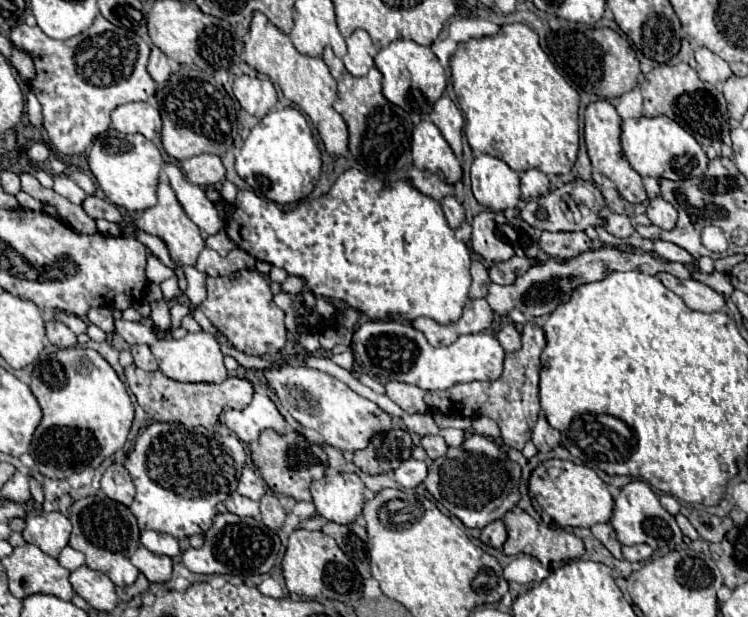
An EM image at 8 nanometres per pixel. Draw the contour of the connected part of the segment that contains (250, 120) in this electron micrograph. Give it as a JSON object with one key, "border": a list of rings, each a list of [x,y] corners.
{"border":[[[276,90],[274,108],[260,120],[241,106],[237,120],[242,131],[232,136],[237,147],[235,170],[256,194],[262,192],[262,196],[272,202],[290,204],[306,198],[314,190],[320,178],[322,156],[306,118],[296,108],[283,106],[278,97]]]}

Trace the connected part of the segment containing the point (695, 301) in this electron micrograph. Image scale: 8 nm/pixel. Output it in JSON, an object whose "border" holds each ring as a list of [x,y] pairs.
{"border":[[[658,274],[658,278],[662,280],[662,284],[672,290],[674,294],[678,294],[686,306],[690,310],[698,310],[698,312],[718,312],[726,306],[726,298],[720,296],[718,292],[714,292],[712,288],[704,286],[702,282],[696,282],[696,280],[678,280],[676,276],[672,274]]]}

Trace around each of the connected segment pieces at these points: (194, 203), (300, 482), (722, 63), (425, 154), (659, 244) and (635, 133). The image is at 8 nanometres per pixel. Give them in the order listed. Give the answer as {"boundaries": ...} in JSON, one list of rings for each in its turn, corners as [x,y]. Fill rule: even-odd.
{"boundaries":[[[[172,160],[164,162],[164,172],[166,172],[170,186],[174,188],[184,212],[200,228],[200,234],[206,238],[206,236],[212,236],[214,232],[220,232],[224,228],[224,222],[218,216],[214,204],[210,204],[210,200],[206,198],[204,190],[200,186],[194,186],[184,176],[184,172],[176,164],[172,164]]],[[[274,430],[260,432],[258,440],[252,442],[252,462],[260,470],[262,478],[274,490],[276,494],[282,496],[292,496],[296,500],[312,500],[310,496],[310,484],[314,480],[320,480],[326,472],[326,452],[322,450],[320,444],[314,444],[306,440],[304,436],[298,438],[296,432],[286,432],[278,434]],[[290,454],[294,454],[294,460],[290,462]]],[[[708,48],[696,50],[696,62],[698,62],[698,68],[696,68],[698,76],[710,84],[720,84],[732,74],[728,62],[716,56],[714,52],[710,52]]],[[[422,120],[420,124],[414,126],[412,158],[414,158],[414,166],[418,170],[444,172],[444,176],[450,184],[456,184],[462,178],[460,162],[454,156],[450,144],[444,140],[440,130],[428,120]]],[[[664,240],[654,242],[654,254],[660,256],[662,260],[668,260],[668,262],[680,262],[680,264],[692,264],[694,262],[694,258],[684,248],[670,244],[670,242],[664,242]]],[[[668,116],[656,118],[622,118],[621,146],[624,156],[628,158],[630,166],[640,176],[654,176],[654,178],[668,178],[668,180],[686,180],[692,176],[702,176],[708,166],[706,152],[696,142],[692,134],[688,134],[680,124],[670,120]]]]}

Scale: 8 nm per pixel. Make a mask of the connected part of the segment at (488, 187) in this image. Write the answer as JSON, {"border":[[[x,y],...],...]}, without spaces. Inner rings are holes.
{"border":[[[480,154],[472,162],[472,192],[478,204],[494,212],[516,208],[520,200],[520,178],[500,158]]]}

